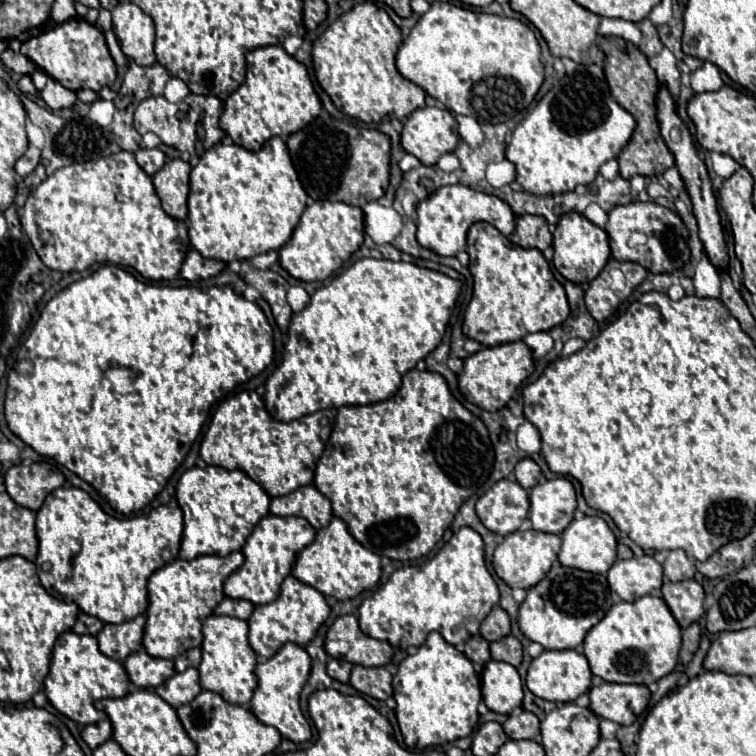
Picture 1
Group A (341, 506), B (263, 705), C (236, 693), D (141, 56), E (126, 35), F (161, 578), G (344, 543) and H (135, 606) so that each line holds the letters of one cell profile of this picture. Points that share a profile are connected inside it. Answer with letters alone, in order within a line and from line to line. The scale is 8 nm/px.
A
B
C
D E
F
G
H

